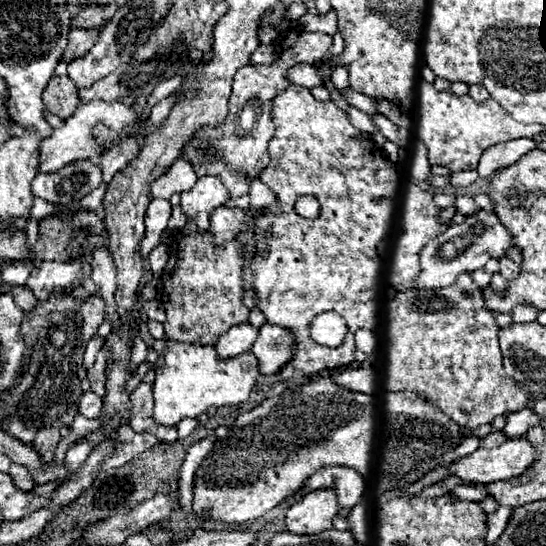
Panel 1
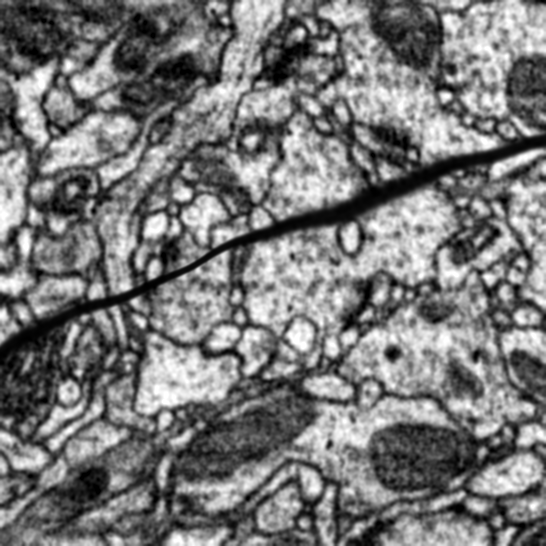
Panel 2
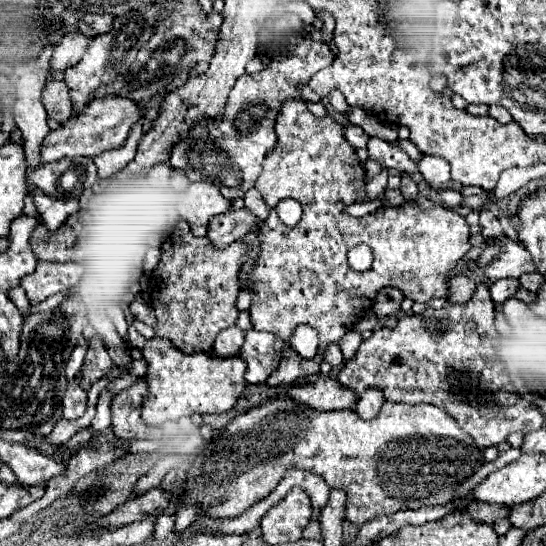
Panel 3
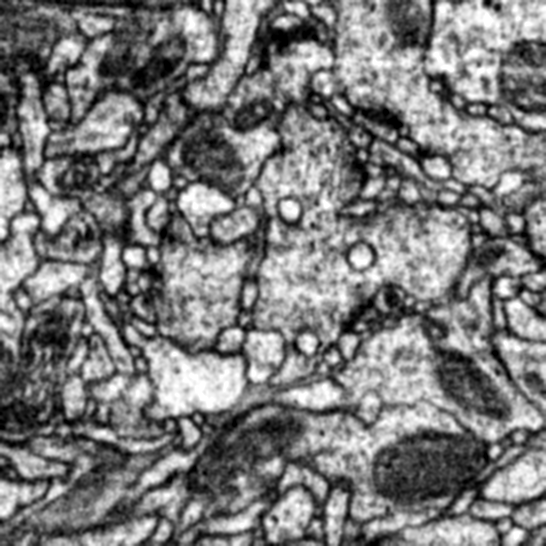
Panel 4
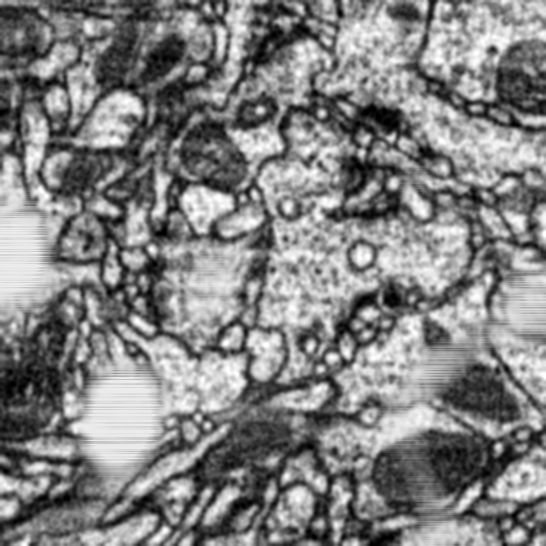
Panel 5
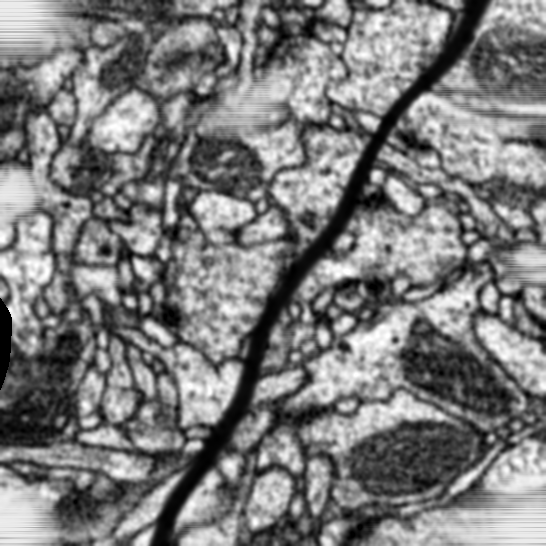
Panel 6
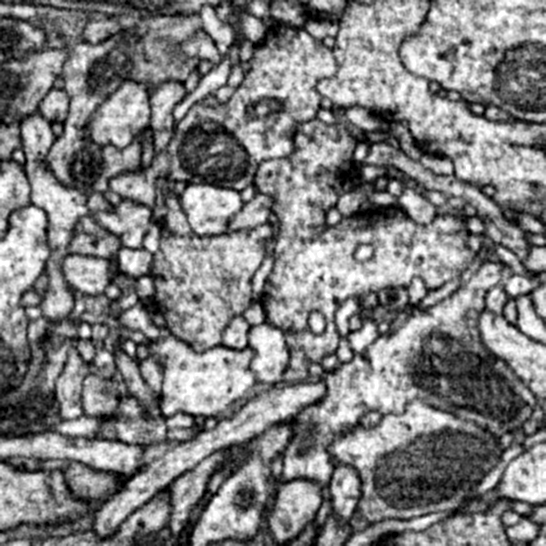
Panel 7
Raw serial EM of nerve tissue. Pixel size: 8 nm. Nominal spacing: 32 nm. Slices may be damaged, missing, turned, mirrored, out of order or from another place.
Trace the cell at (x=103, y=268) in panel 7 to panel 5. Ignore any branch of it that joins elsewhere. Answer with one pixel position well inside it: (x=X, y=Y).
(x=54, y=279)

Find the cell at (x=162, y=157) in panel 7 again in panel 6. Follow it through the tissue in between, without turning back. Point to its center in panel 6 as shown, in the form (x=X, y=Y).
(x=234, y=153)

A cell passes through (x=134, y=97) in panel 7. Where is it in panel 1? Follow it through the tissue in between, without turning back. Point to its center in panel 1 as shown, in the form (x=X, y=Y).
(x=76, y=141)

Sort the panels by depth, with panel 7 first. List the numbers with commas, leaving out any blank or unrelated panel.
7, 6, 5, 4, 3, 2, 1

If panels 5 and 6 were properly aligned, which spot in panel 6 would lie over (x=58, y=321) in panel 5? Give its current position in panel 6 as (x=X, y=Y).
(x=75, y=331)

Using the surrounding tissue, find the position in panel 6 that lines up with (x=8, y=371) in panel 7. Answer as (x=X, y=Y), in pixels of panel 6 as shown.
(x=25, y=381)

